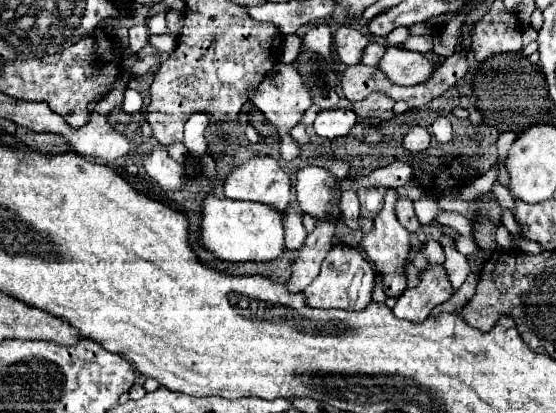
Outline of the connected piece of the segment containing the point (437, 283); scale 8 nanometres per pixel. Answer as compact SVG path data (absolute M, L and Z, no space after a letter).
M434 266L424 270L420 276L420 286L408 290L394 306L394 316L408 322L422 322L428 318L434 306L450 300L452 286L444 266Z

